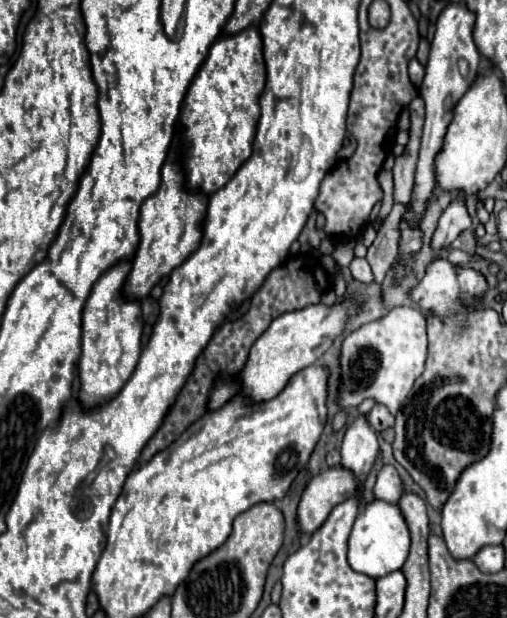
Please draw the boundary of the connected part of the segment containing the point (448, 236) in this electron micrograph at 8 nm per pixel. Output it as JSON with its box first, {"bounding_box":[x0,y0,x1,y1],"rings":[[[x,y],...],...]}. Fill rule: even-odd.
{"bounding_box":[431,200,471,252],"rings":[[[455,200],[451,202],[451,206],[441,214],[439,218],[439,224],[437,224],[437,230],[431,238],[431,248],[435,252],[443,250],[443,248],[449,248],[453,244],[453,240],[471,226],[471,216],[465,208],[465,204],[461,200]]]}

